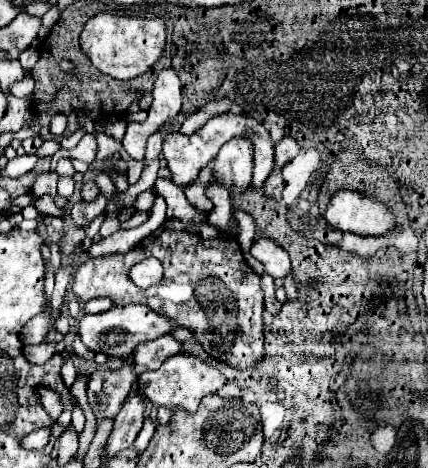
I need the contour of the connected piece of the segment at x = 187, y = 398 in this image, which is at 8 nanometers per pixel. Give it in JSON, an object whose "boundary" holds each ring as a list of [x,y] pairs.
{"boundary":[[[175,355],[169,357],[157,371],[143,371],[137,377],[137,393],[141,393],[145,399],[149,399],[155,407],[167,407],[167,409],[183,409],[185,413],[195,413],[201,399],[205,395],[215,393],[219,387],[225,385],[223,375],[209,363],[201,361],[193,355]]]}

